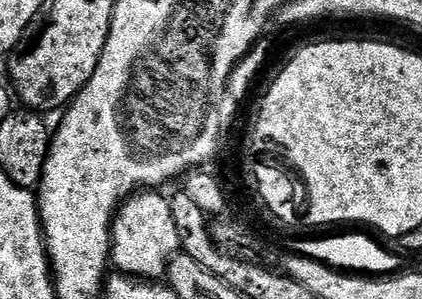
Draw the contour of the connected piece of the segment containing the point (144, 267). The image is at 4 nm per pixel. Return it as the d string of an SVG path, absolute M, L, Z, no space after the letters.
M144 190L127 197L115 213L111 227L111 264L120 273L148 282L159 282L168 275L169 265L182 249L174 222L171 200L159 190Z

